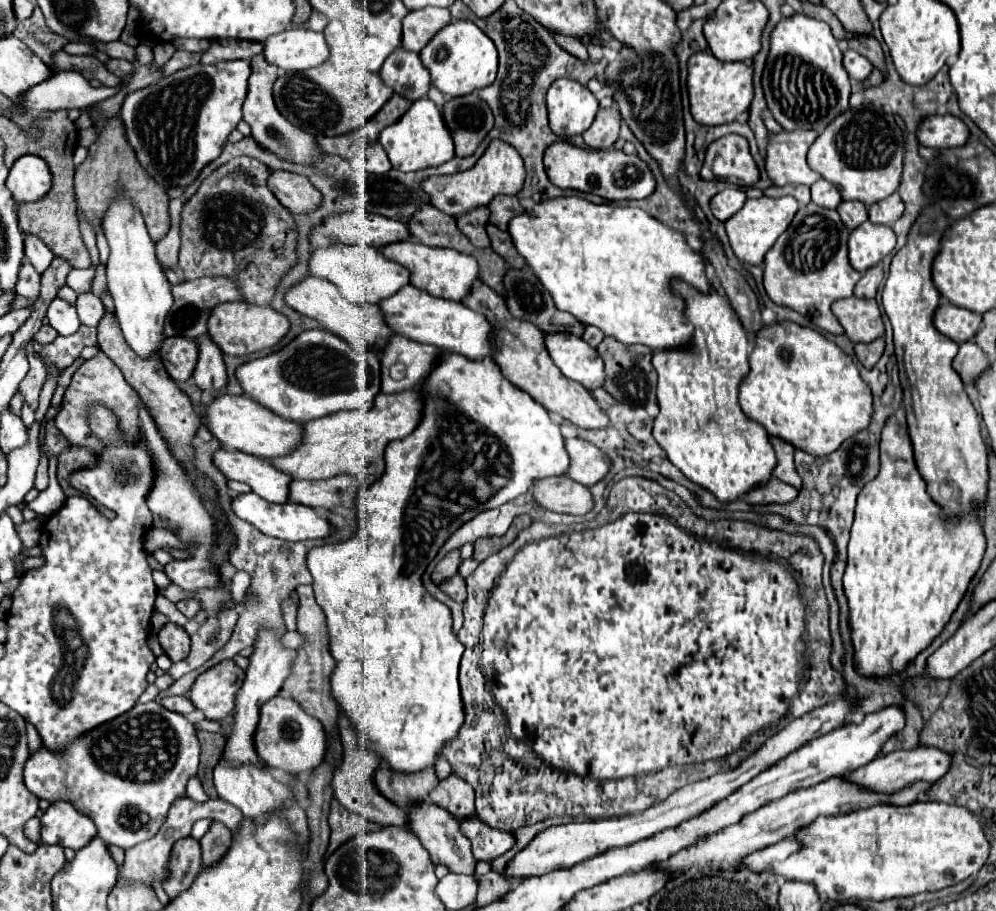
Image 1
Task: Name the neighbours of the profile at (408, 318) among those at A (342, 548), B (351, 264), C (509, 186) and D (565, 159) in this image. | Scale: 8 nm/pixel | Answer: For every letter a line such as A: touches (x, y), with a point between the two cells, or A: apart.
A: touches (466, 355)
B: touches (393, 294)
C: apart
D: apart

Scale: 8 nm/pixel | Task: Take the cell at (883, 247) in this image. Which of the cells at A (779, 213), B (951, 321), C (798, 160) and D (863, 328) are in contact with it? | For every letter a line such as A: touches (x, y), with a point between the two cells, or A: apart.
A: apart
B: apart
C: apart
D: apart

